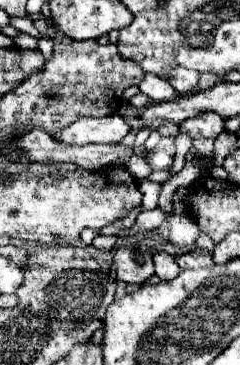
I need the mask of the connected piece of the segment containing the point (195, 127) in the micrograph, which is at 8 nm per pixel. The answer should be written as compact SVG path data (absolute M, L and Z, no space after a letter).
M201 113L193 119L187 119L181 123L181 131L185 131L193 139L193 149L199 151L201 155L211 155L213 153L213 143L223 127L223 119L213 113Z

